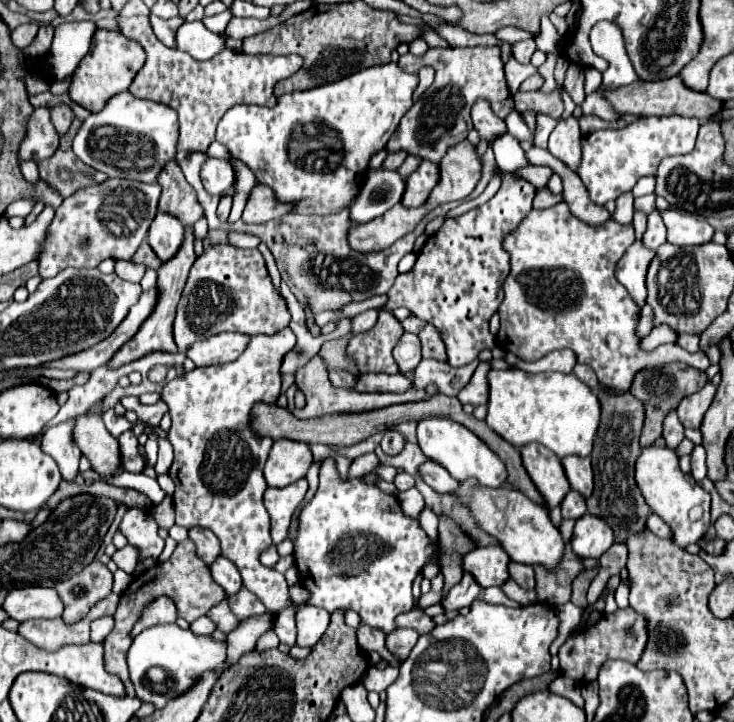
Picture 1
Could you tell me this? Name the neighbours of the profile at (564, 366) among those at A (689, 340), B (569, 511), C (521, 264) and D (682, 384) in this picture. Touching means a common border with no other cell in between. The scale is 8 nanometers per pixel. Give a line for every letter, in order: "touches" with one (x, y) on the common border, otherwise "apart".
A: apart
B: apart
C: touches (547, 353)
D: apart

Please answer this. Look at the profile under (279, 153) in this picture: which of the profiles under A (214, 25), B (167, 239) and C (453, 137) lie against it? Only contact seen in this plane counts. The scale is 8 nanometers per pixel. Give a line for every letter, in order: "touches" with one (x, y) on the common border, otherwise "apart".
A: apart
B: apart
C: touches (397, 126)

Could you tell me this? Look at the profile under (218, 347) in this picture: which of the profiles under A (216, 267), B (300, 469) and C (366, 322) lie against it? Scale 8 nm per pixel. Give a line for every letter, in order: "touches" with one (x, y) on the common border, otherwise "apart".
A: touches (218, 334)
B: apart
C: apart

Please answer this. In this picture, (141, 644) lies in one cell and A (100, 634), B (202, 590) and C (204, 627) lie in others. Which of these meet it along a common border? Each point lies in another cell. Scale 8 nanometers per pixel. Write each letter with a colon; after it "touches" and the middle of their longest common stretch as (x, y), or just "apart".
A: apart
B: touches (128, 669)
C: touches (197, 634)

